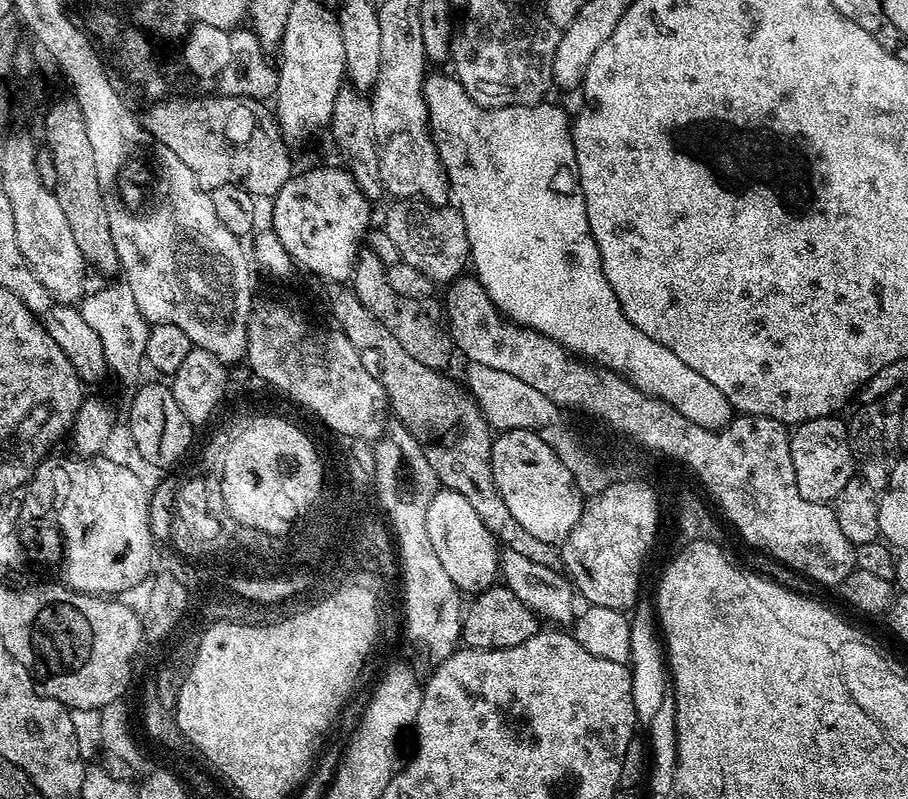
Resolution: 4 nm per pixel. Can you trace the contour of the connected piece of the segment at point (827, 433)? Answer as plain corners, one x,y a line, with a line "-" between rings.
823,416
821,420
807,420
804,424
795,425
790,436
790,448
794,462
794,476
798,482
798,494
806,498
806,502
831,505
839,500
849,484
853,483
855,476
852,475
856,472
858,460
852,450
849,425
845,421
843,424
840,418

